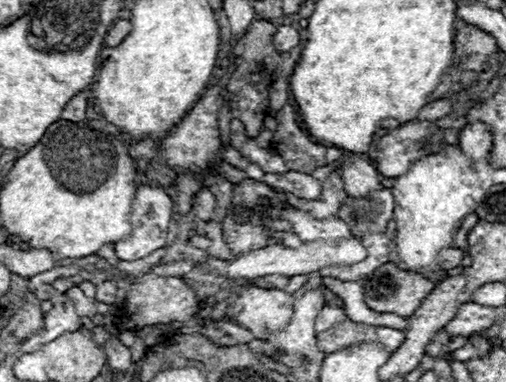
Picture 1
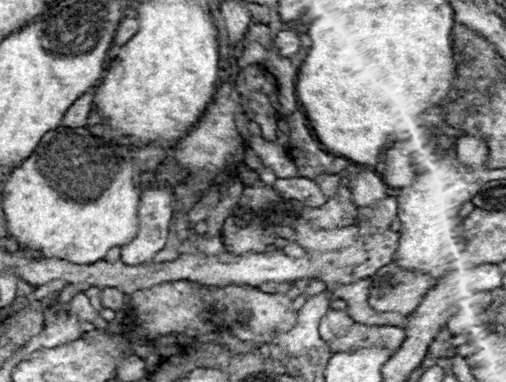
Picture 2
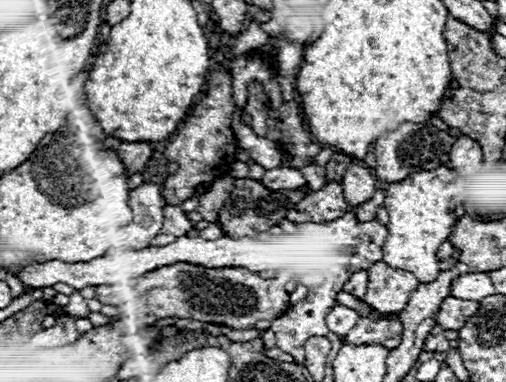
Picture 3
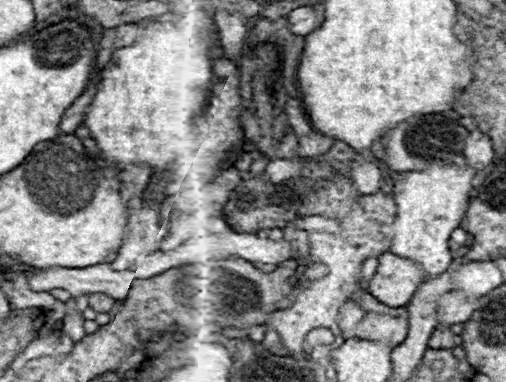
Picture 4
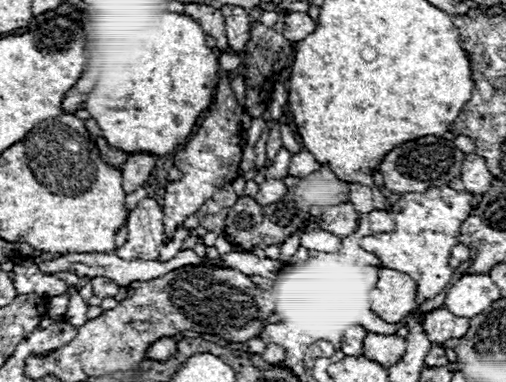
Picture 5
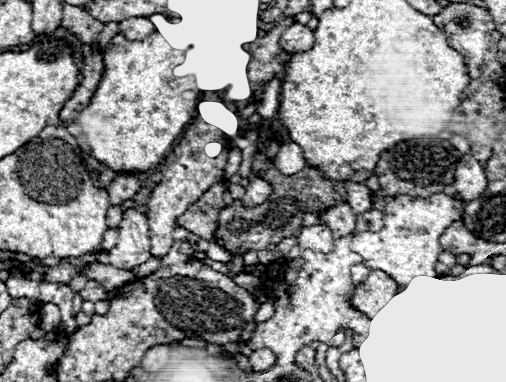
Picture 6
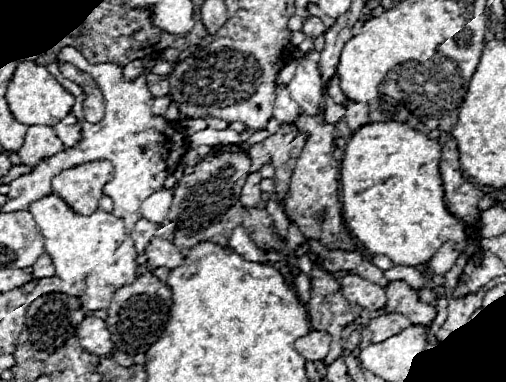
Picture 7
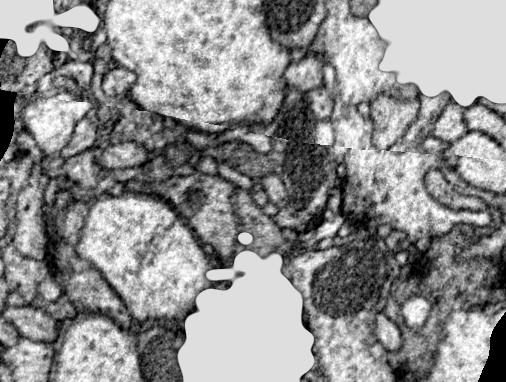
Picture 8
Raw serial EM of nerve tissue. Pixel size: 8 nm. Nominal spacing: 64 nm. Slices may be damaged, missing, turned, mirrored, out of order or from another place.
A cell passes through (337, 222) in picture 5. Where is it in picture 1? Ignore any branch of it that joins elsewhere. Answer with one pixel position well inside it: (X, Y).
(330, 202)

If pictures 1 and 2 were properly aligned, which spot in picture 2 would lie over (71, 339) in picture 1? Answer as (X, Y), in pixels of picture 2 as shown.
(73, 347)

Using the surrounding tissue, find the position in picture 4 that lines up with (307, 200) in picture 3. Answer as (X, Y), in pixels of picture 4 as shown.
(311, 190)

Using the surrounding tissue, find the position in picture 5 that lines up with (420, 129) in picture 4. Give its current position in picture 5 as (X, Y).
(414, 151)

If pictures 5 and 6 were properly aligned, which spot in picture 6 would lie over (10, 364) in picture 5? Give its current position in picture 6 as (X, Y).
(5, 371)

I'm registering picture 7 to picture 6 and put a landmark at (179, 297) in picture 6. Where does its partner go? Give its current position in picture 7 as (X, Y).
(236, 77)

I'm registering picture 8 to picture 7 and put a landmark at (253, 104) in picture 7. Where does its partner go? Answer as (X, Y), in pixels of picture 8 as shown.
(307, 274)

